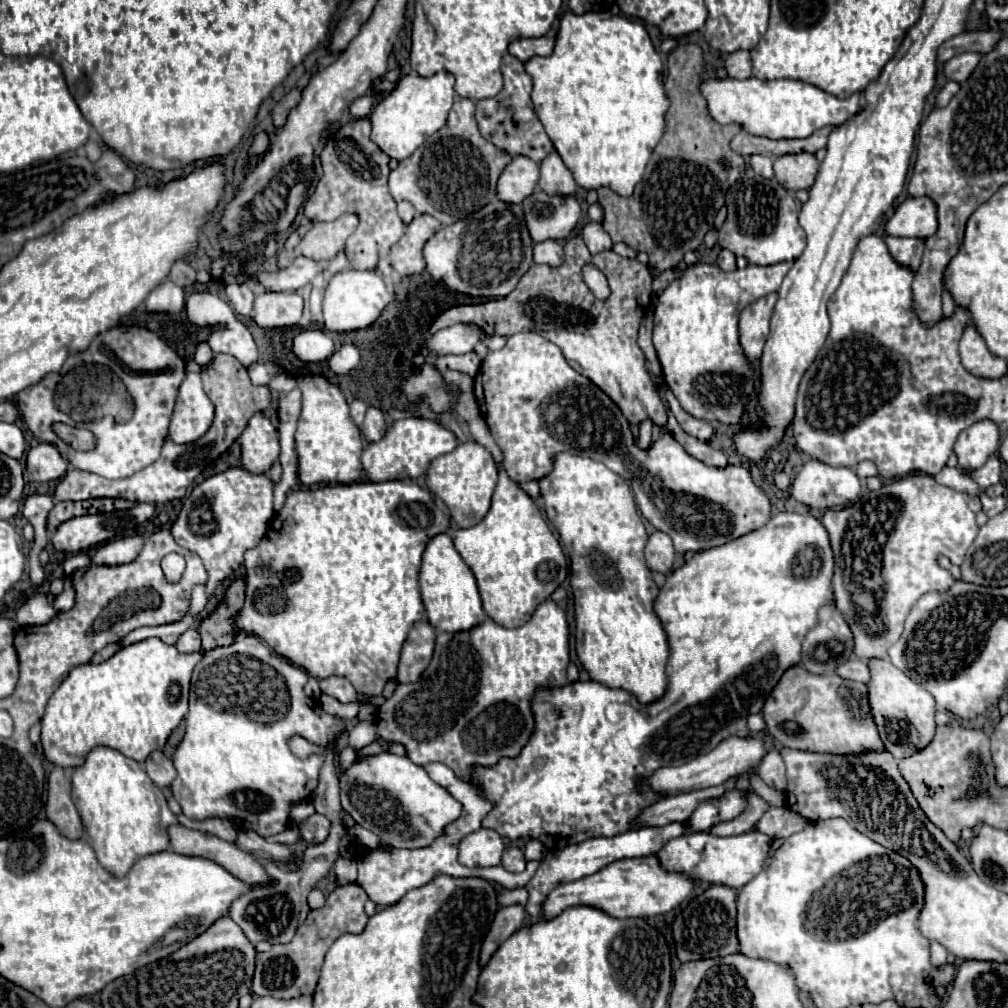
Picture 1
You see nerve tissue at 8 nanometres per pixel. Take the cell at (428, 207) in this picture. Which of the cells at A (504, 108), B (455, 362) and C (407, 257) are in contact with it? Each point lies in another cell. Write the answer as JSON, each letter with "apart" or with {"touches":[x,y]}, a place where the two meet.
{"A":{"touches":[485,137]},"B":"apart","C":{"touches":[430,214]}}

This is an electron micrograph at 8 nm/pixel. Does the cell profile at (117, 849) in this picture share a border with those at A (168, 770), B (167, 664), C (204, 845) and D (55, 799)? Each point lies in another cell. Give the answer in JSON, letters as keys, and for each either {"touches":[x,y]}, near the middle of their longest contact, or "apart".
{"A":{"touches":[146,773]},"B":{"touches":[109,747]},"C":{"touches":[167,833]},"D":{"touches":[75,805]}}

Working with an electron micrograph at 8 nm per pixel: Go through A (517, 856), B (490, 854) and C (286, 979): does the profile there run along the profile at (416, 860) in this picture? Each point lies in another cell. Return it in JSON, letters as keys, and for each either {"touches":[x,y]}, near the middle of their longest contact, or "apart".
{"A":{"touches":[512,871]},"B":{"touches":[467,865]},"C":{"touches":[363,889]}}

